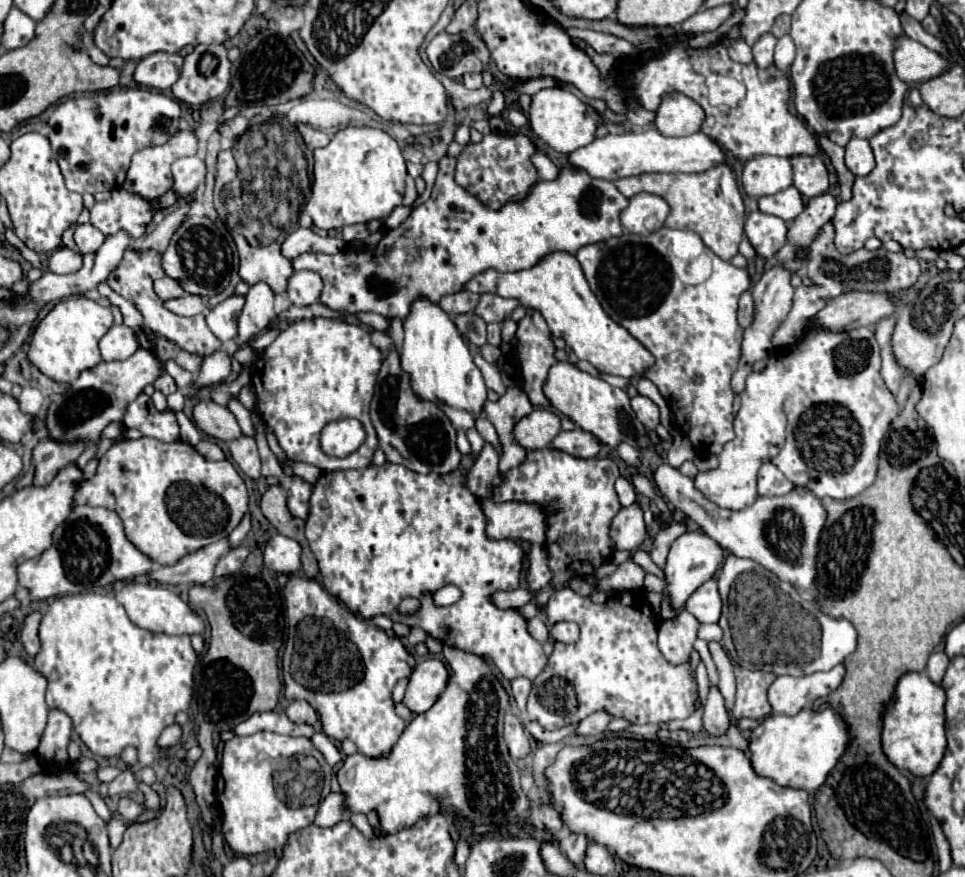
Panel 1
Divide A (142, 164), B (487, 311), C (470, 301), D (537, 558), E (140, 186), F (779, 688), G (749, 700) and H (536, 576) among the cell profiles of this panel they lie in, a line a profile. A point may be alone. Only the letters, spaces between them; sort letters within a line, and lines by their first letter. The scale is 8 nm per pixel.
A E
B
C
D H
F
G

